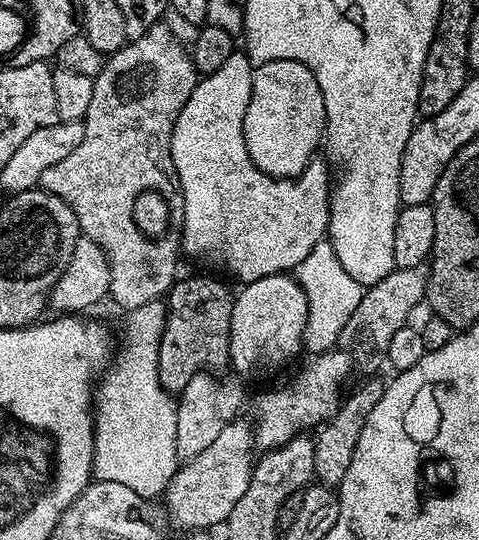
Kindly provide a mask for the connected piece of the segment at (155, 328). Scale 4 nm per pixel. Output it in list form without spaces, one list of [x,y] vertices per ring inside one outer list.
[[[161,300],[144,303],[144,307],[129,310],[126,342],[123,343],[114,366],[101,374],[102,382],[100,377],[96,385],[96,396],[92,401],[93,476],[99,481],[132,487],[136,495],[147,499],[154,499],[157,493],[159,496],[165,492],[180,464],[176,451],[178,407],[175,398],[162,385],[158,374],[158,352],[166,326],[166,311],[167,306]]]

